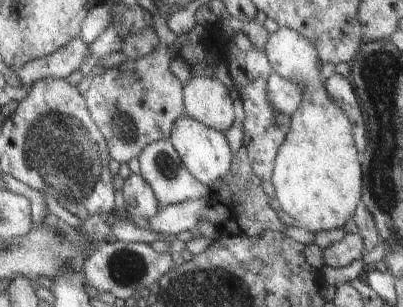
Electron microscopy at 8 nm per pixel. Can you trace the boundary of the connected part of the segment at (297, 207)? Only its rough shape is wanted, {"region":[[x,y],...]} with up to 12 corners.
{"region":[[312,40],[265,51],[302,86],[271,182],[300,228],[328,232],[362,202],[352,123]]}

